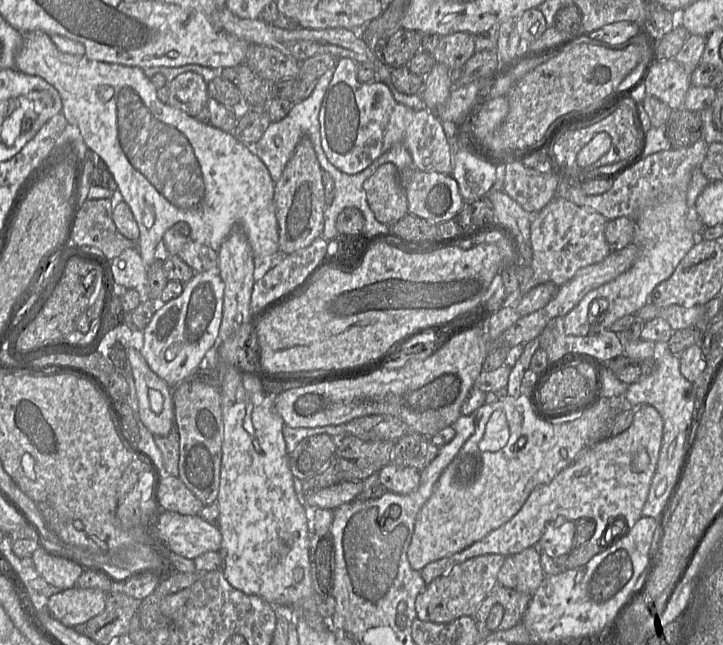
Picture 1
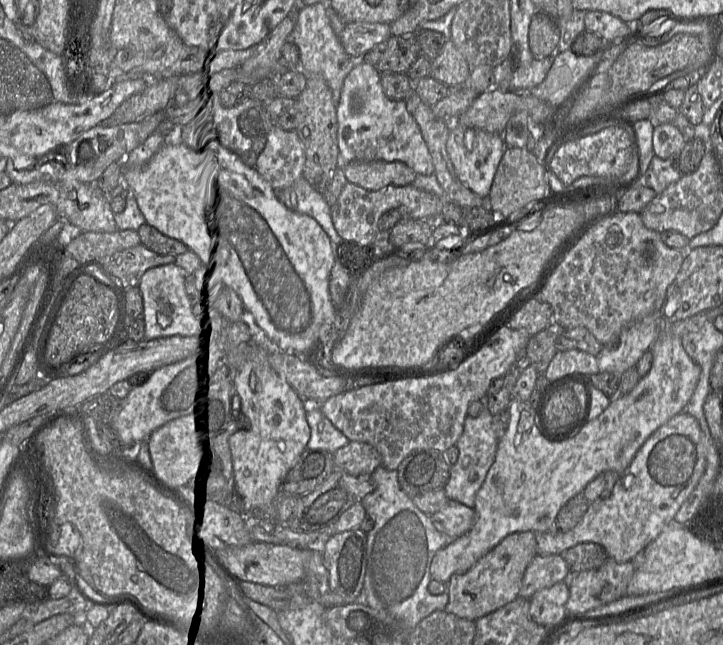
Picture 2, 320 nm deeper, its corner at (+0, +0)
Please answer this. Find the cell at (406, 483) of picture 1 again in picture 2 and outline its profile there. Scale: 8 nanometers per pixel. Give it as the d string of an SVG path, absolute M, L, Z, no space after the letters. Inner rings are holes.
M449 499L438 512L429 516L436 529L451 539L456 539L467 533L475 521L473 508L452 499Z

